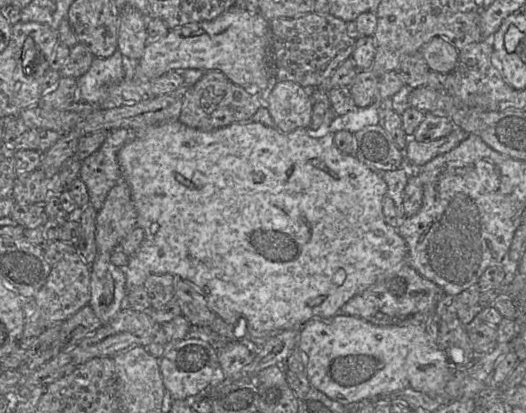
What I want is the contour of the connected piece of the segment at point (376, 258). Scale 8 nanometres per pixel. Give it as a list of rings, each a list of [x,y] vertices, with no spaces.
[[[179,120],[166,121],[149,127],[146,131],[132,131],[132,138],[122,147],[118,153],[118,163],[122,178],[129,184],[131,189],[132,201],[137,212],[137,226],[144,230],[145,236],[138,251],[129,256],[129,262],[124,269],[126,278],[126,292],[128,293],[139,286],[143,286],[145,280],[151,274],[170,273],[176,277],[180,277],[183,280],[192,282],[205,296],[208,307],[224,321],[233,322],[237,318],[245,317],[251,329],[259,332],[278,334],[285,329],[292,327],[302,327],[303,324],[313,316],[331,317],[336,315],[338,312],[340,312],[341,307],[348,300],[372,285],[379,276],[389,270],[394,270],[394,268],[400,267],[401,264],[406,262],[407,245],[405,240],[398,233],[398,230],[388,225],[384,219],[382,200],[387,194],[387,184],[381,177],[380,173],[374,171],[372,168],[362,163],[356,156],[342,153],[335,145],[334,133],[335,132],[330,130],[314,131],[310,129],[310,127],[298,128],[290,133],[282,133],[276,128],[271,128],[260,122],[254,122],[252,120],[233,123],[209,132],[188,127]]]

